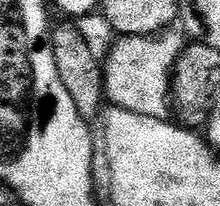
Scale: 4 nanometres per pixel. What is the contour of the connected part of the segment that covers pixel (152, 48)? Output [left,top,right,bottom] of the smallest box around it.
[102,30,186,119]

